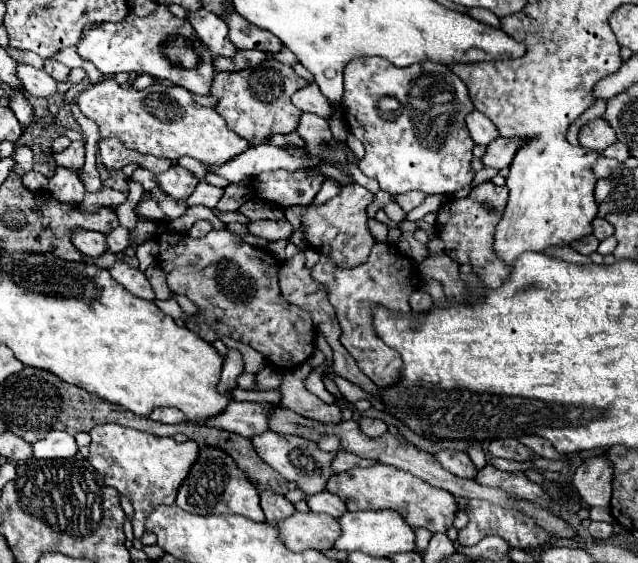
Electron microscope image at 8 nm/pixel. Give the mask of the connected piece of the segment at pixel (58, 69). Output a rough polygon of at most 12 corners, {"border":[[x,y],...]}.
{"border":[[45,59],[43,71],[57,81],[67,81],[69,67],[55,59]]}

